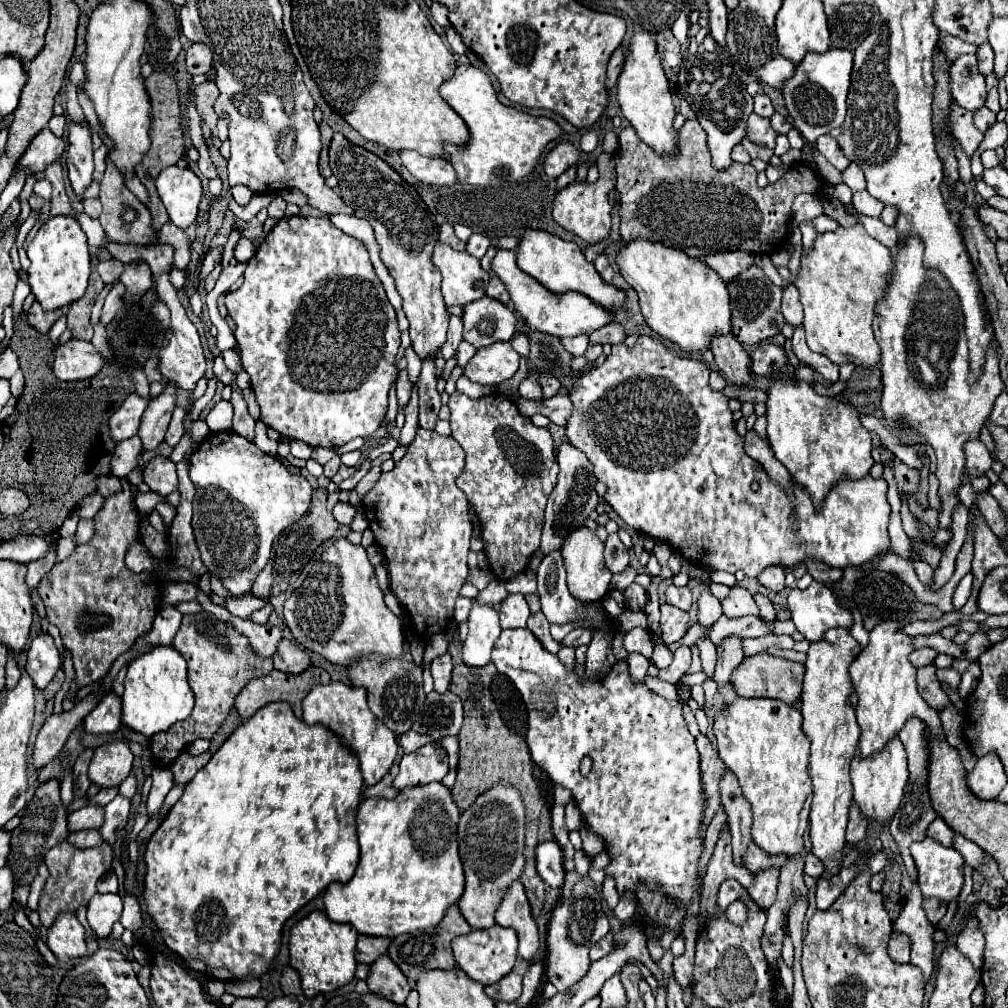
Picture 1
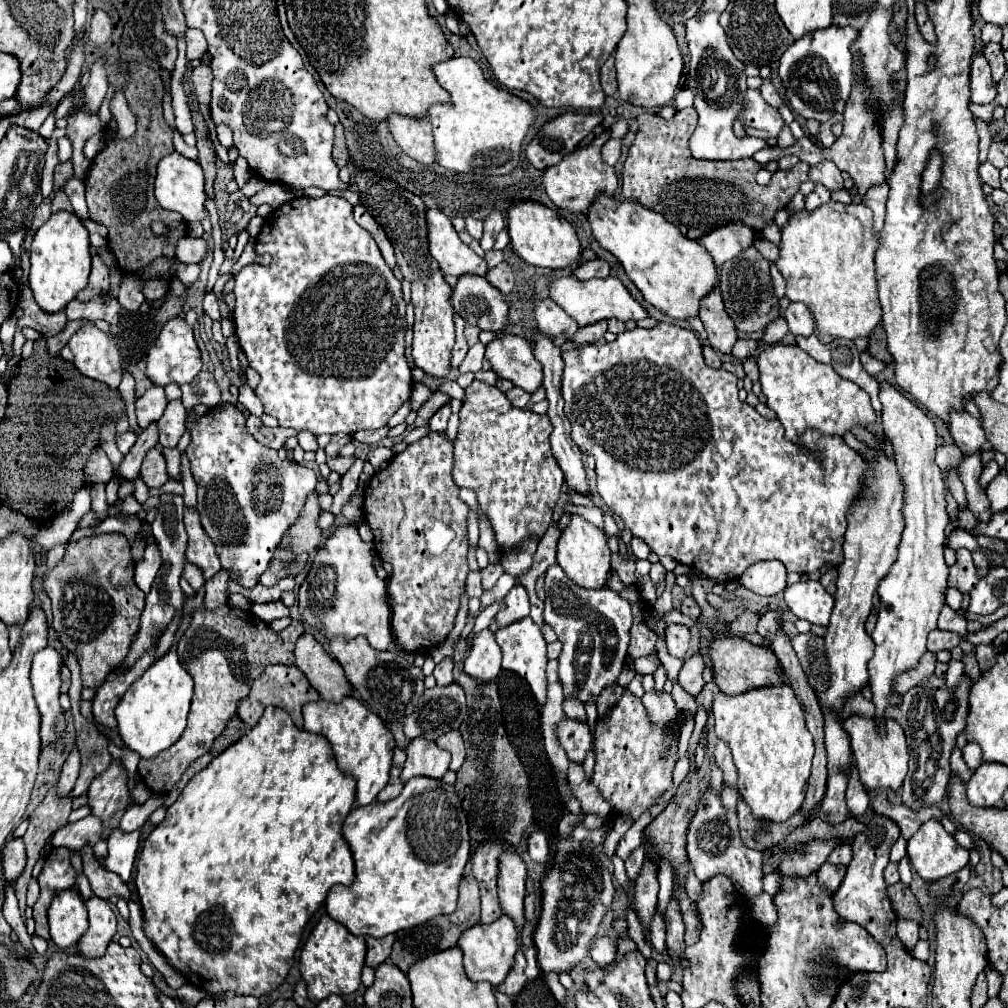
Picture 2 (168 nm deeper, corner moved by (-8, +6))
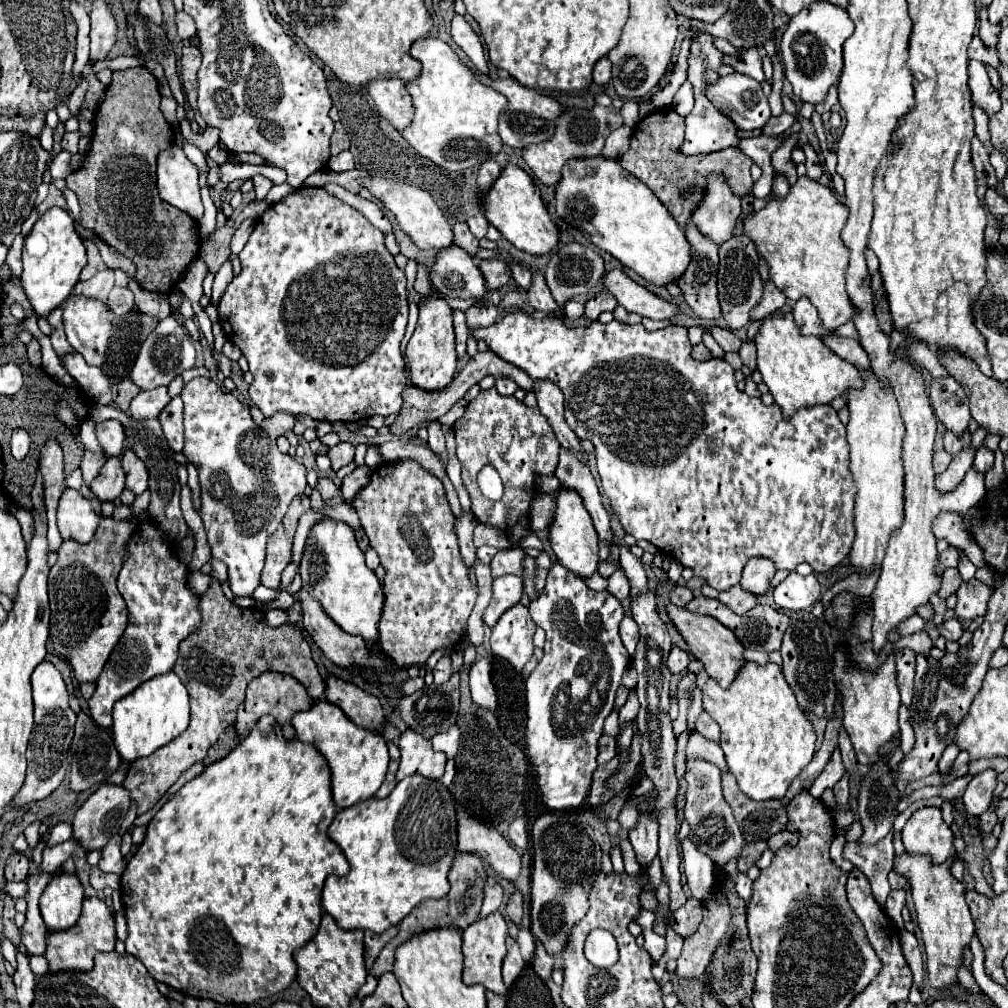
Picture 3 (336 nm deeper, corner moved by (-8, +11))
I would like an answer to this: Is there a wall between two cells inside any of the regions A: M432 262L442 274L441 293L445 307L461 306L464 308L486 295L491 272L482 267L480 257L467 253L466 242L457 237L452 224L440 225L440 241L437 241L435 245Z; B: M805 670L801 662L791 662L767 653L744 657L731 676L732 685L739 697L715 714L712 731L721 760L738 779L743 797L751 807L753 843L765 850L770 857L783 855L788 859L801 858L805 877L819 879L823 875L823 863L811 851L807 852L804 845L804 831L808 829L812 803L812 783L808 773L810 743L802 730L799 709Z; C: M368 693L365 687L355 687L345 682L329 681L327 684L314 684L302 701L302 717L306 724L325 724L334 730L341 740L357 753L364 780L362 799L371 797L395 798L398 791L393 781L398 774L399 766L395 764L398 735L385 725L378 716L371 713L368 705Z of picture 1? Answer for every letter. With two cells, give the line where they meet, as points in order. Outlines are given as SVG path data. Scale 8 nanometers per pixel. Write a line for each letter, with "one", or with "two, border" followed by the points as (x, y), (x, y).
A: two, border (440, 241), (453, 249), (465, 251)
B: two, border (739, 697), (777, 698), (798, 708)
C: two, border (394, 763), (375, 783), (365, 786)

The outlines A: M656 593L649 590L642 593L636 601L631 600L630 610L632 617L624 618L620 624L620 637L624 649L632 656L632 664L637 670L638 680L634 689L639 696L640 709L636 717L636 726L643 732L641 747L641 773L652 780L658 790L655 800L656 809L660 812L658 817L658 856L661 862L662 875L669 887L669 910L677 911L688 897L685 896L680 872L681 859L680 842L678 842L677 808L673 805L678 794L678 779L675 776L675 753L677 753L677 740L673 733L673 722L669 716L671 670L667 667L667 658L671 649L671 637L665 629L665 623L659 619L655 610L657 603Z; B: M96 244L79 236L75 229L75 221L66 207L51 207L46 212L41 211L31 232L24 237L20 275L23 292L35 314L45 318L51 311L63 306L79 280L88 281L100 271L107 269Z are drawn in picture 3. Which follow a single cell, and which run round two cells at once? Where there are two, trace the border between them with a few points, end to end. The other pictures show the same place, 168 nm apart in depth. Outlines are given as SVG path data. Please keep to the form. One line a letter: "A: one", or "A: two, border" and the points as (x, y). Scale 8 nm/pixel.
A: two, border (632, 617), (639, 632), (634, 656)
B: two, border (84, 240), (87, 262), (80, 271), (80, 279)

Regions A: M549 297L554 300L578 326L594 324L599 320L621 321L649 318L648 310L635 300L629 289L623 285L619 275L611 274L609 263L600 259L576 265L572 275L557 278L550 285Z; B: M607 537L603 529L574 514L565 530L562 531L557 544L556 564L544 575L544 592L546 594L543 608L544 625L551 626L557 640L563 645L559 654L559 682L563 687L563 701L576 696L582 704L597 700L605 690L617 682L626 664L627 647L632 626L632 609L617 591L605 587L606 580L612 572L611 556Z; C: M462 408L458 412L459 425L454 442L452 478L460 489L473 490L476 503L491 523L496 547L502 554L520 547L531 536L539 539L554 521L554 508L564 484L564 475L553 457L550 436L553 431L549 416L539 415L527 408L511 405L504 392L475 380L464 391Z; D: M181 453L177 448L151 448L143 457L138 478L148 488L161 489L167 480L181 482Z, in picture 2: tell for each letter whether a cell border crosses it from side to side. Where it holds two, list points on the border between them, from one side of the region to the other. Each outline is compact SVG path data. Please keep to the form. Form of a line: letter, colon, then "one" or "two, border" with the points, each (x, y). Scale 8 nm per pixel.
A: two, border (611, 274), (605, 277), (591, 277), (586, 280), (580, 280), (571, 275)
B: two, border (556, 562), (573, 581), (582, 587), (604, 587)
C: one
D: two, border (161, 448), (160, 451), (164, 458), (168, 479)

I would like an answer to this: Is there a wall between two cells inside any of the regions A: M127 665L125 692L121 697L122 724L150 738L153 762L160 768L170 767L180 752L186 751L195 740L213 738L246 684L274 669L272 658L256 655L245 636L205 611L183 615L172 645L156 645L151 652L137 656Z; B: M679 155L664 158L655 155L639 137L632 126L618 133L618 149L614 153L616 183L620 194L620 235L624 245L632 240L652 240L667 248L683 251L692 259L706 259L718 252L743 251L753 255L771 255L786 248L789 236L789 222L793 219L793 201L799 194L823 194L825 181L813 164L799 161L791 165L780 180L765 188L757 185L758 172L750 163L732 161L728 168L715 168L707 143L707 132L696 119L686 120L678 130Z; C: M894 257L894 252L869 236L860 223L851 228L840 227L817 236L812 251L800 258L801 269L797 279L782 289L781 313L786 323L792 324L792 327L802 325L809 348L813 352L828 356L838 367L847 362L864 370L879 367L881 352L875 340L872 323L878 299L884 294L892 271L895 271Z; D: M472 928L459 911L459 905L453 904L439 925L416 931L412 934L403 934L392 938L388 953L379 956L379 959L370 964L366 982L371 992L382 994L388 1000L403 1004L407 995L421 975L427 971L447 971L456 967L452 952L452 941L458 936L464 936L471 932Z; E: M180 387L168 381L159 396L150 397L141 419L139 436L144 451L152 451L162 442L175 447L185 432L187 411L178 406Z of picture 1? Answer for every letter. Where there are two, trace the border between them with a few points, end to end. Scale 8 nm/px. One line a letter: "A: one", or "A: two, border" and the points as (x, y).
A: two, border (173, 645), (186, 664), (194, 705), (186, 718), (149, 737)
B: one
C: two, border (794, 282), (803, 309), (802, 324)
D: two, border (388, 953), (390, 959), (411, 983)
E: two, border (177, 405), (172, 411), (164, 441)

